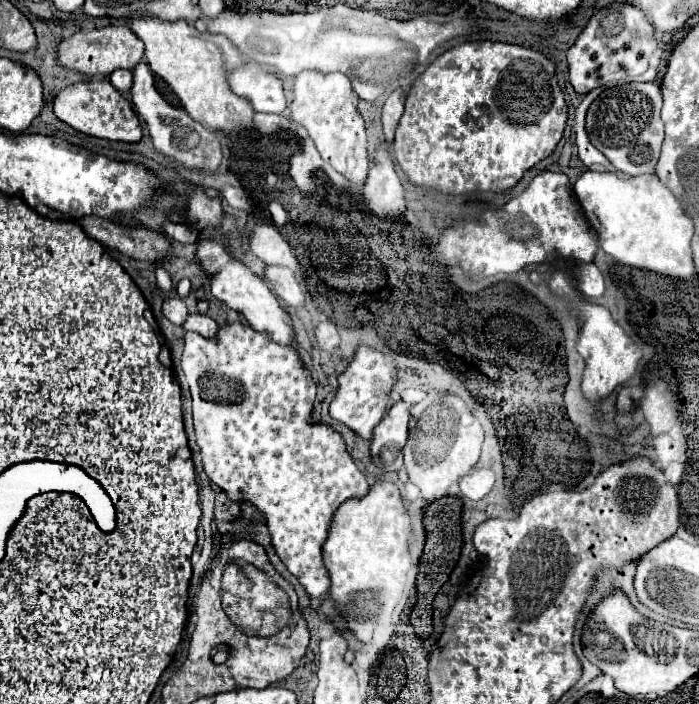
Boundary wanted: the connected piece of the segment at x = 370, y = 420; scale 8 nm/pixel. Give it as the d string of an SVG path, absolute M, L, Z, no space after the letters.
M359 346L355 350L353 360L347 364L347 368L337 376L337 394L329 406L329 414L333 420L343 422L347 428L351 428L357 436L369 440L373 434L373 428L381 422L381 418L387 412L391 388L397 384L397 364L391 356L371 348L371 346Z

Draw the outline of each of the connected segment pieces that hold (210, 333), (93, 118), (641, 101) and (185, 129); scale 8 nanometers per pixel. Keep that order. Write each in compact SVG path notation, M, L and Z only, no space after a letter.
M189 314L183 322L183 330L193 330L205 338L213 338L217 332L217 322L207 314Z
M91 80L91 82L79 82L73 86L67 86L61 90L53 100L53 112L55 116L69 124L71 128L105 140L117 140L117 142L139 142L141 140L141 124L137 114L133 112L131 104L113 88L109 80Z
M631 82L615 88L607 88L601 92L601 96L589 106L587 112L587 134L597 150L601 150L607 160L621 172L629 176L639 176L639 174L653 174L655 164L659 160L661 144L663 144L663 122L659 118L661 110L661 88L655 82Z
M141 60L137 64L137 68L133 68L131 102L137 108L137 112L145 118L153 144L159 152L163 152L165 156L169 156L171 160L175 160L177 164L181 164L185 168L199 168L199 170L213 172L219 166L221 146L219 146L217 136L213 132L209 132L207 128L203 128L199 122L195 122L185 110L173 108L171 104L167 104L161 98L161 94L153 86L153 74L151 74L149 66L145 64L145 60Z

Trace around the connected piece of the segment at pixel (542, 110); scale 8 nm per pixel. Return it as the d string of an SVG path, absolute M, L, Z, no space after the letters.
M491 40L465 42L441 54L413 84L405 112L395 130L393 156L407 178L419 186L429 186L455 196L475 190L505 192L513 188L531 166L555 150L563 138L565 124L567 104L555 80L555 66L547 56L517 44Z

